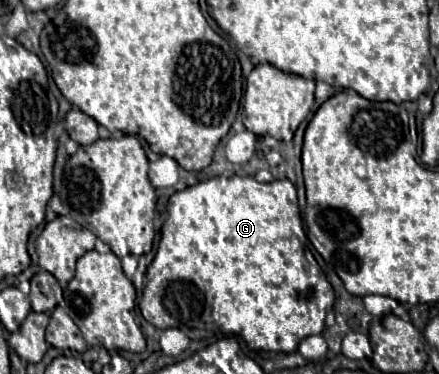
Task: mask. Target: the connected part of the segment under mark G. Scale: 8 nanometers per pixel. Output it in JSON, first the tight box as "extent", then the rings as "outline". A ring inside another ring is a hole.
{"extent":[139,175,335,353],"outline":[[[221,175],[221,177],[201,181],[201,183],[197,183],[193,187],[187,187],[183,191],[177,191],[169,199],[167,221],[163,225],[163,235],[161,235],[157,255],[151,261],[151,265],[147,267],[147,273],[145,273],[147,275],[147,285],[145,285],[141,301],[139,301],[141,315],[151,325],[155,325],[157,329],[177,327],[177,329],[185,331],[189,339],[203,339],[203,337],[209,339],[211,335],[215,335],[219,331],[221,335],[239,335],[239,337],[243,337],[243,341],[247,343],[249,349],[263,349],[263,351],[275,351],[275,353],[297,351],[301,339],[305,339],[309,335],[319,335],[323,331],[327,309],[331,309],[331,305],[335,301],[333,287],[325,279],[325,275],[319,269],[315,257],[307,249],[306,242],[307,237],[303,230],[303,220],[297,200],[297,189],[287,179],[275,179],[271,183],[259,183],[249,175],[231,175],[231,177]]]}

